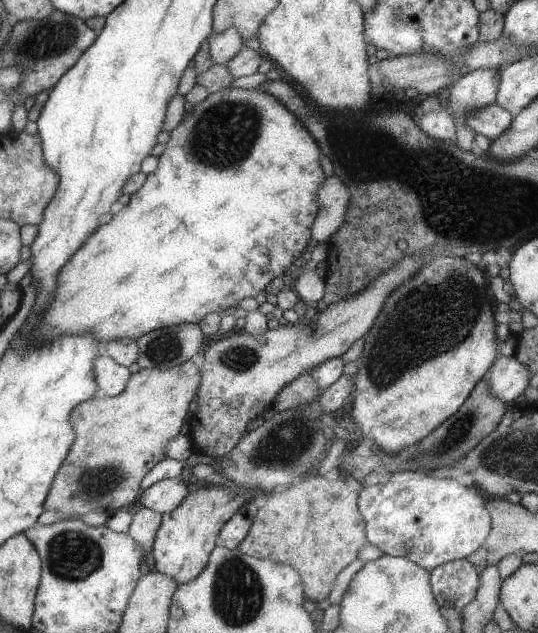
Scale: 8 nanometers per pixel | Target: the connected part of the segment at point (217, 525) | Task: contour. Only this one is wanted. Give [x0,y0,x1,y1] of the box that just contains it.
[149,484,253,586]

